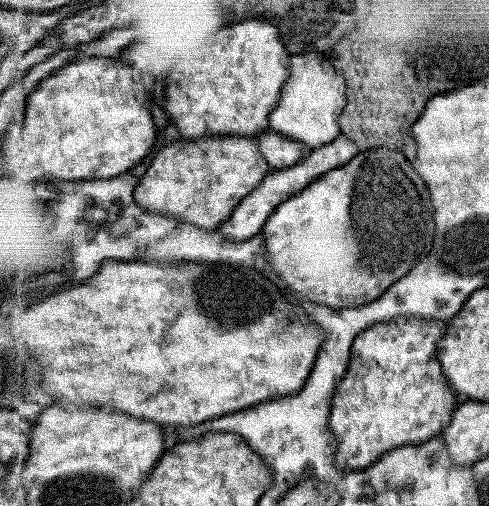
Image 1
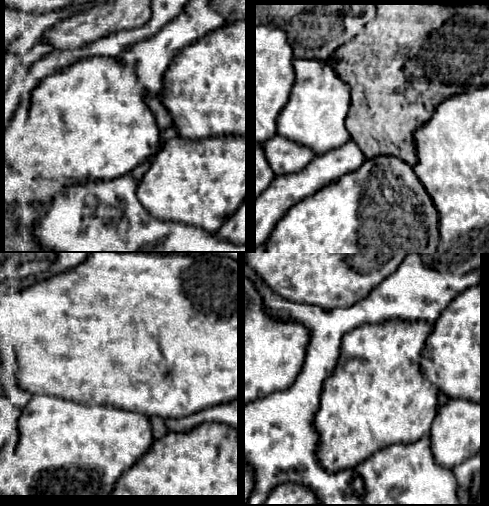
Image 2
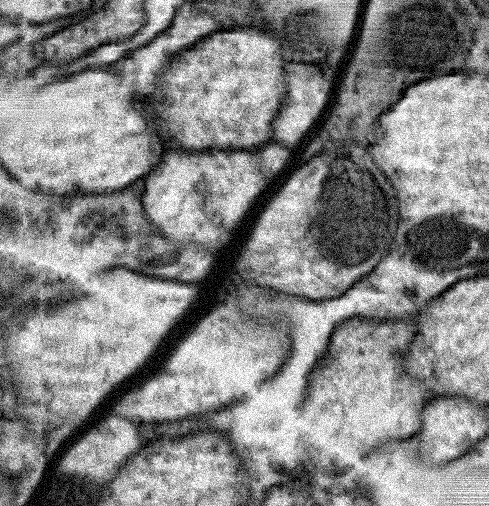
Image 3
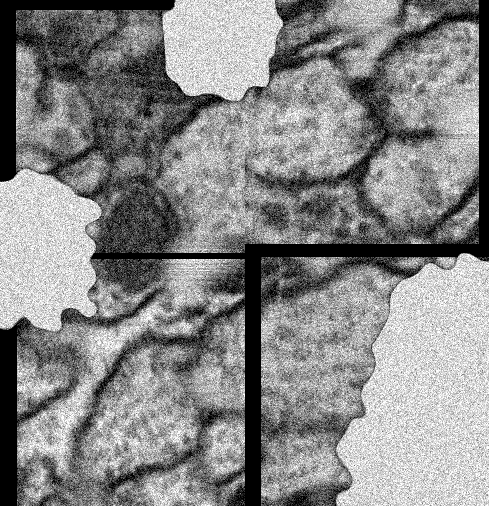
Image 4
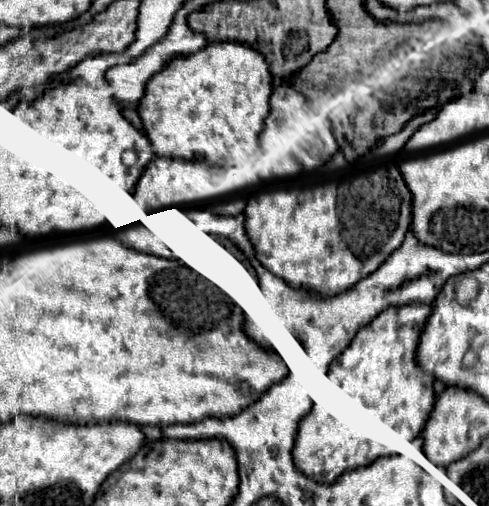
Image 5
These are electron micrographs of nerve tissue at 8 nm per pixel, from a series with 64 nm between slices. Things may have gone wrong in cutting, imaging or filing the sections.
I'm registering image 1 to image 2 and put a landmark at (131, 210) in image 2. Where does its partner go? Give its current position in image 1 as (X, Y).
(126, 212)

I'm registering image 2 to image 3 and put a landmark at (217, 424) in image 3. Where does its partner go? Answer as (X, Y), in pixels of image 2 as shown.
(221, 421)

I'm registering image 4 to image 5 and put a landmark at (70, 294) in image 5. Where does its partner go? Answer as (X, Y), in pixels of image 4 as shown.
(333, 323)

